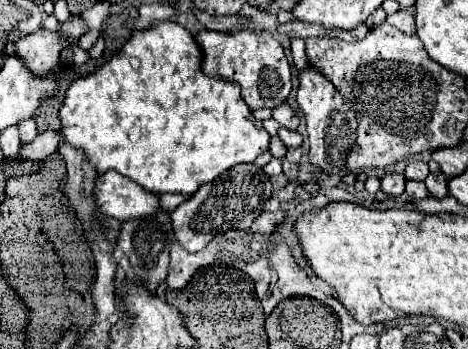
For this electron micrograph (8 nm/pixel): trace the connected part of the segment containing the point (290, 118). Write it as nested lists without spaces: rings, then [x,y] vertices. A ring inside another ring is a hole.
[[[283,103],[283,105],[279,105],[279,107],[273,109],[273,119],[275,119],[281,127],[287,127],[287,129],[291,129],[291,131],[295,131],[297,125],[299,125],[299,113],[293,111],[287,103]]]

